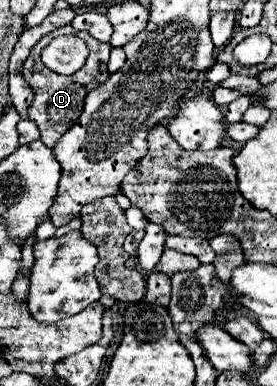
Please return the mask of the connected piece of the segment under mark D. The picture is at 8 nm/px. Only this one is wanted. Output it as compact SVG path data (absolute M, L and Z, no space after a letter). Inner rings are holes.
M63 26L59 30L53 30L51 34L43 36L29 52L25 64L23 64L23 78L25 82L31 86L33 90L33 102L29 104L29 118L39 126L39 132L41 132L41 142L47 146L47 148L53 148L55 142L79 120L79 114L83 110L83 104L85 104L85 96L95 90L97 86L101 86L107 78L109 78L109 70L107 70L107 60L109 60L109 50L111 50L111 44L105 44L105 42L97 42L95 38L91 38L87 32L75 32L71 26ZM59 34L77 34L79 38L83 38L87 44L89 44L89 58L83 66L83 70L75 72L73 76L61 76L61 74L53 74L49 68L43 66L41 62L41 48L47 46L47 42L51 42L53 38L57 38Z

